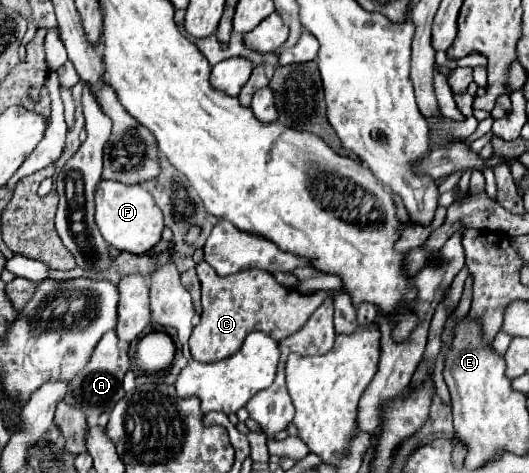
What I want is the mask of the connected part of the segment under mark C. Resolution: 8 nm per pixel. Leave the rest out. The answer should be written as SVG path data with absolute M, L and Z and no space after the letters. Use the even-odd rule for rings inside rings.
M200 262L196 264L196 272L202 282L202 316L200 324L192 330L188 344L192 358L198 362L216 362L232 356L240 350L248 332L254 330L260 330L280 342L282 338L298 332L308 322L312 312L324 302L324 298L336 293L336 290L328 290L300 294L298 290L280 286L270 272L258 268L220 278L208 262Z

